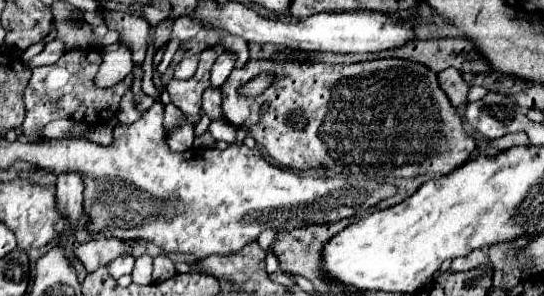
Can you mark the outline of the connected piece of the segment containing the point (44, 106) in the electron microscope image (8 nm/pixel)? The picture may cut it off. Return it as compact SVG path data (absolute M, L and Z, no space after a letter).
M72 50L66 52L56 64L50 66L38 66L32 68L32 78L24 90L24 102L26 102L26 120L22 124L24 134L30 140L42 138L40 132L42 128L58 118L68 118L74 122L84 122L84 124L110 124L116 118L118 106L122 96L130 90L134 76L128 74L122 82L110 86L110 88L98 88L94 84L96 72L102 64L102 52L100 50Z

